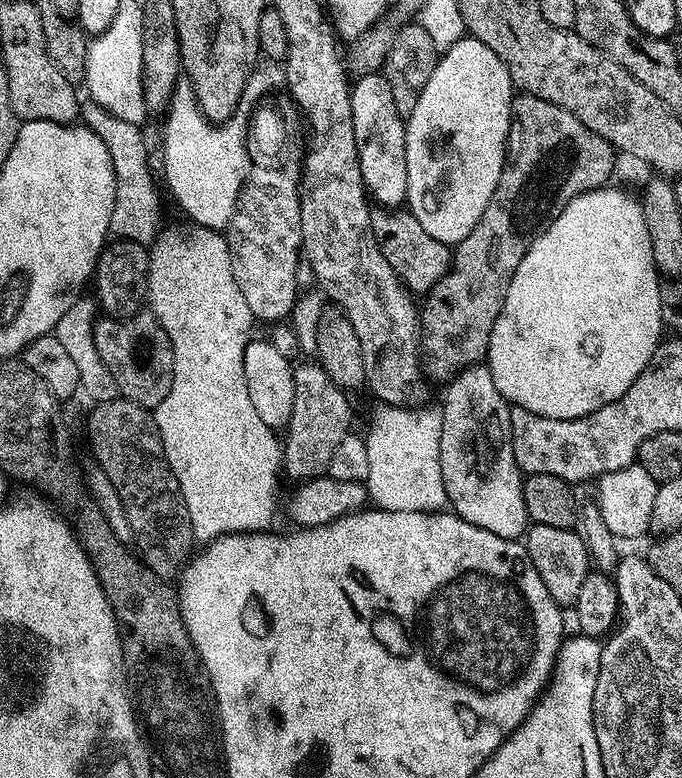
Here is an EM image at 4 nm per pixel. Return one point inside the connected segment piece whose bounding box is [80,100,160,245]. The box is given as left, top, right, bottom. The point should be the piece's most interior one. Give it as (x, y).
(136, 215)

